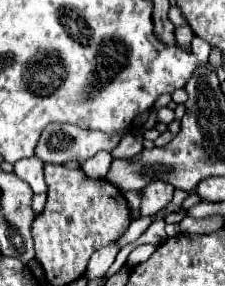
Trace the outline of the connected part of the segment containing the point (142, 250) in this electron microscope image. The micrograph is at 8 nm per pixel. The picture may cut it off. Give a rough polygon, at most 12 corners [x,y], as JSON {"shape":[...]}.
{"shape":[[142,244],[129,253],[127,265],[137,263],[149,259],[155,246]]}

